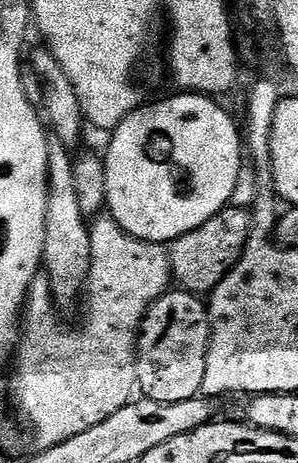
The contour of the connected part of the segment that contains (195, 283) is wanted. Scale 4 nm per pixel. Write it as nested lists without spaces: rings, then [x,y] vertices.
[[[228,207],[217,211],[213,219],[205,219],[201,227],[181,235],[177,240],[170,242],[167,249],[167,258],[174,284],[184,293],[196,295],[209,295],[225,279],[225,275],[234,265],[239,262],[239,256],[243,254],[244,247],[247,246],[249,231],[251,230],[251,215],[246,208]]]

